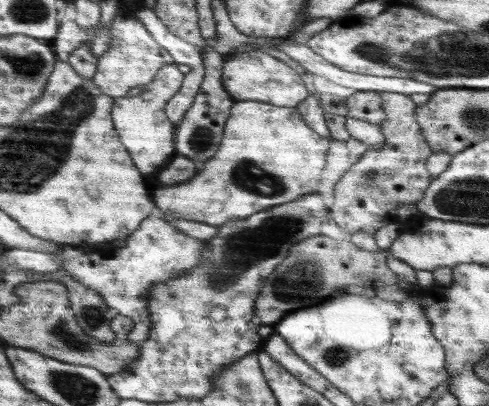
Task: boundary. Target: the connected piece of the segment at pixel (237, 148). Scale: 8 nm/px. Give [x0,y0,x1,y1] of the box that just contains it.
[151,97,330,227]

